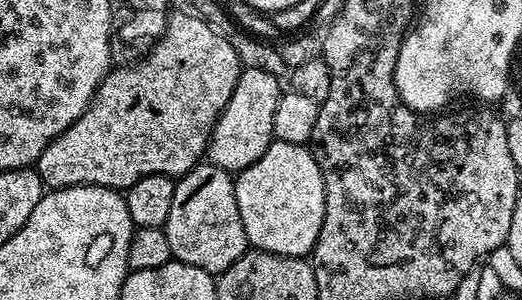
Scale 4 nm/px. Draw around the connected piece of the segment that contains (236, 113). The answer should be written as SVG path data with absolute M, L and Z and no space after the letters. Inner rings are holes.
M244 67L237 77L237 85L233 89L233 97L229 97L229 105L215 119L215 128L211 131L211 139L205 152L206 162L217 165L221 169L238 173L269 149L275 139L273 133L273 116L277 109L277 101L281 94L281 79L264 70Z

